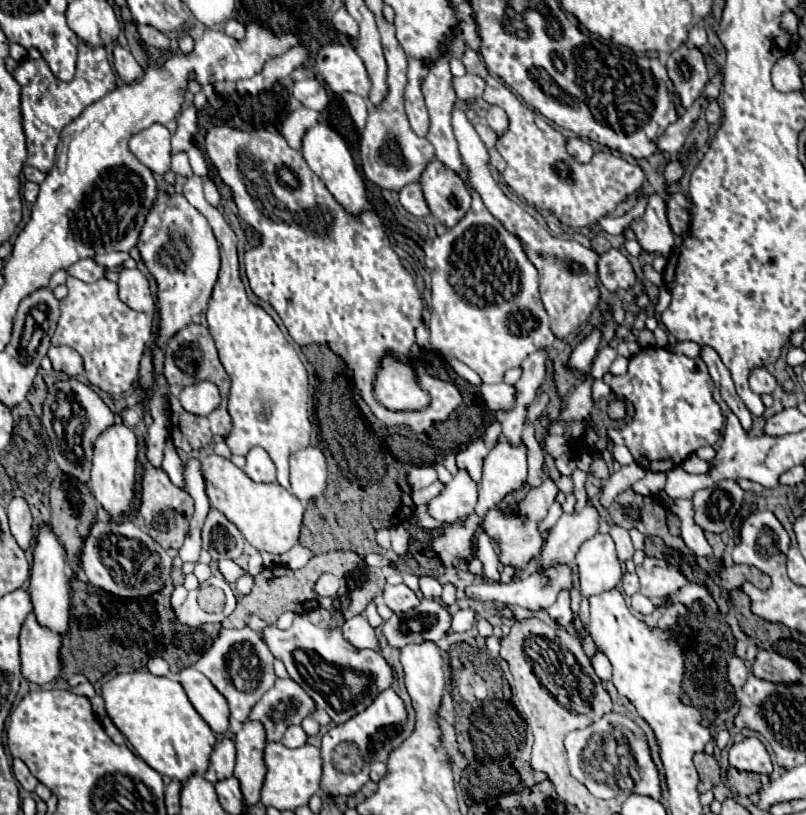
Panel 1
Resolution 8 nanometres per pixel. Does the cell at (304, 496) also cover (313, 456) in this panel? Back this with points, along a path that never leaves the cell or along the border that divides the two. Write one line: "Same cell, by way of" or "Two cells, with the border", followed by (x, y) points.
Same cell, by way of (306, 476)

